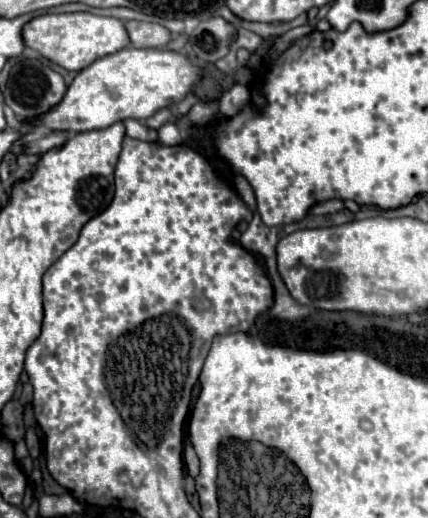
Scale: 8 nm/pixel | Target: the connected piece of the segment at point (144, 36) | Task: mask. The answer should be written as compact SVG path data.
M127 21L133 47L165 47L171 41L171 31L159 23Z

